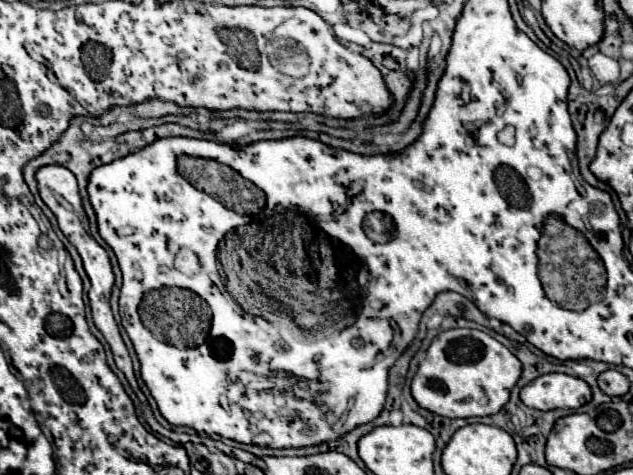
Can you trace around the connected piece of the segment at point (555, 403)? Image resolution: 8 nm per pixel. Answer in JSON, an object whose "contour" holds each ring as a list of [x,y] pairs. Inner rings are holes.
{"contour":[[[544,374],[526,384],[520,392],[520,400],[534,410],[554,408],[580,408],[592,400],[590,386],[582,378],[568,374]]]}

